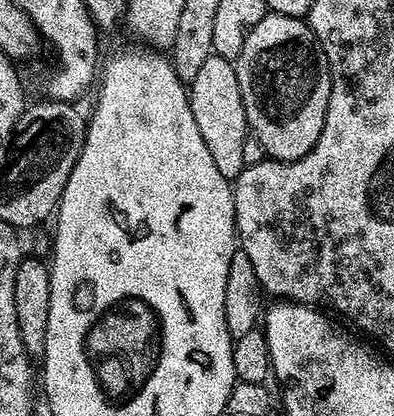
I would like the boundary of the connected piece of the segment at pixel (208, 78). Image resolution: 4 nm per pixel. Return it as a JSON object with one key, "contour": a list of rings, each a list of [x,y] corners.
{"contour":[[[212,53],[201,64],[197,77],[189,84],[189,98],[193,109],[193,121],[197,121],[197,133],[205,141],[205,149],[213,156],[221,177],[233,181],[243,172],[249,156],[243,146],[249,143],[249,128],[245,117],[245,105],[241,101],[241,85],[237,85],[234,62]]]}

